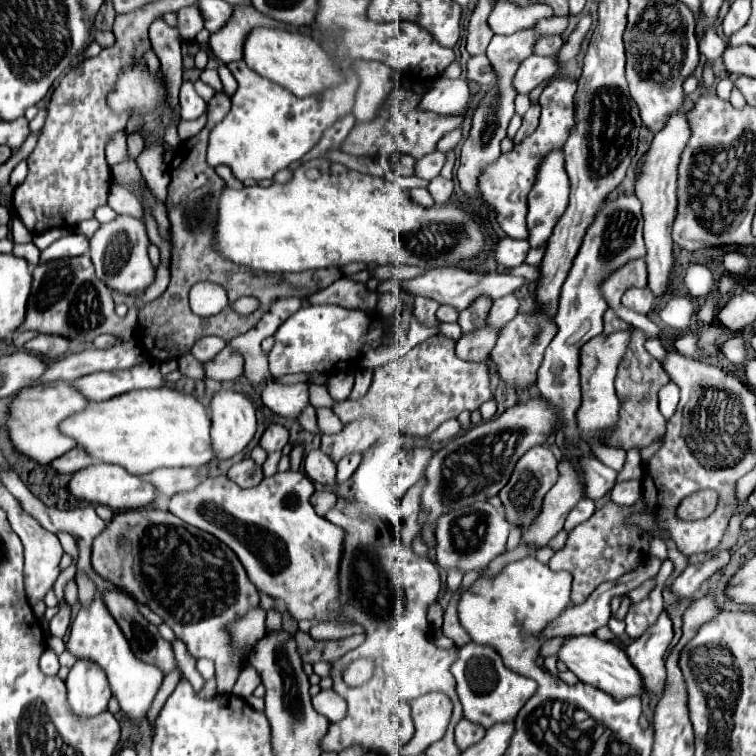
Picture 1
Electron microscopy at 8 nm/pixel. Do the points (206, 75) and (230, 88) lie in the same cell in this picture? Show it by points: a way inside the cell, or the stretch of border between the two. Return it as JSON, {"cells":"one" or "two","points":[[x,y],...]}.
{"cells":"two","points":[[218,70],[223,85],[223,92]]}

